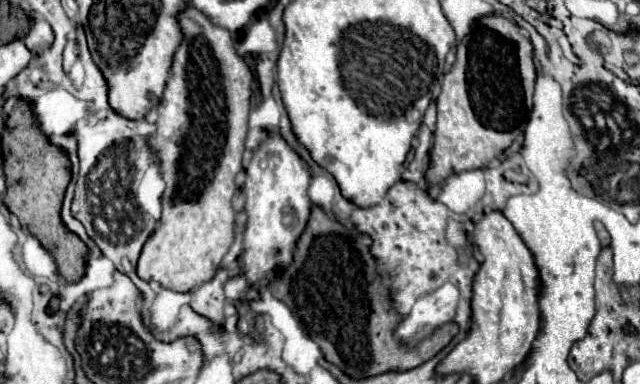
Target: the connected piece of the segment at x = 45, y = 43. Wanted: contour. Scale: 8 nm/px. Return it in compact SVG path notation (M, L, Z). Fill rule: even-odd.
M34 20L30 32L24 40L28 50L34 52L34 54L40 54L40 52L48 50L52 46L52 42L54 42L54 32L52 32L50 24L44 22L44 20Z

